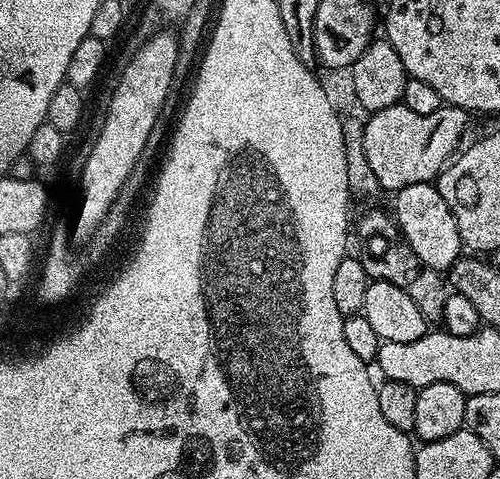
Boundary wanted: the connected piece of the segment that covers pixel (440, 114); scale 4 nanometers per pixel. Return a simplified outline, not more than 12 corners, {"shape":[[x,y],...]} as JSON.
{"shape":[[400,103],[365,121],[380,188],[436,182],[470,114]]}

